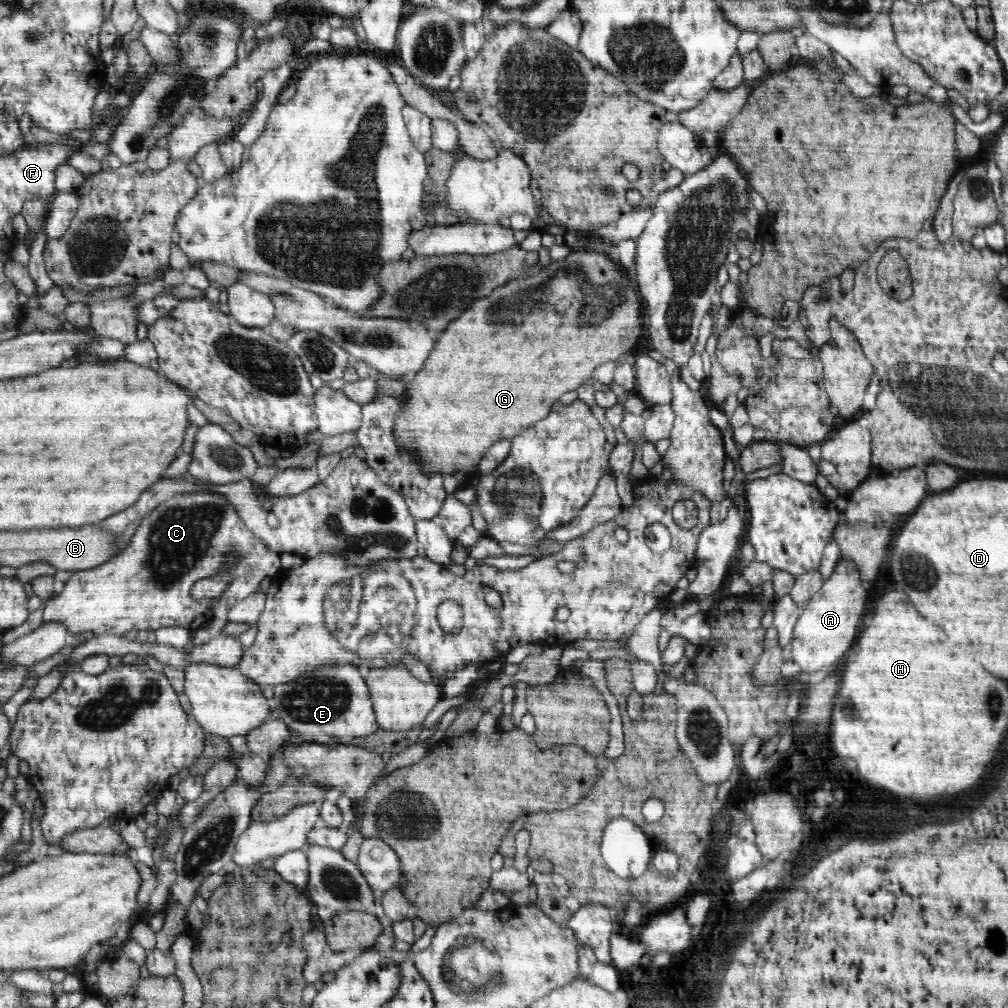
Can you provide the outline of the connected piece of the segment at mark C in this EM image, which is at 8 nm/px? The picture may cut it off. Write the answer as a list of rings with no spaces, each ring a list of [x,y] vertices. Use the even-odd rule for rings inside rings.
[[[198,491],[174,495],[161,502],[146,517],[140,519],[129,545],[122,549],[120,554],[110,558],[108,562],[92,568],[74,572],[64,585],[64,590],[55,596],[43,600],[47,603],[44,610],[43,624],[59,622],[64,624],[69,635],[75,636],[92,631],[94,636],[114,635],[124,636],[126,633],[136,631],[156,631],[160,628],[181,627],[190,632],[200,628],[203,623],[209,622],[213,617],[213,609],[219,604],[226,604],[228,609],[233,608],[259,590],[264,578],[272,578],[281,570],[280,554],[266,547],[266,543],[256,538],[248,529],[244,519],[238,516],[234,505],[228,504],[228,499],[220,493]],[[232,552],[237,555],[232,557]],[[224,564],[229,564],[229,574],[232,576],[230,584],[226,585],[226,592],[218,596],[216,604],[201,604],[195,602],[191,589],[199,581],[208,579],[214,574],[224,572]]]

